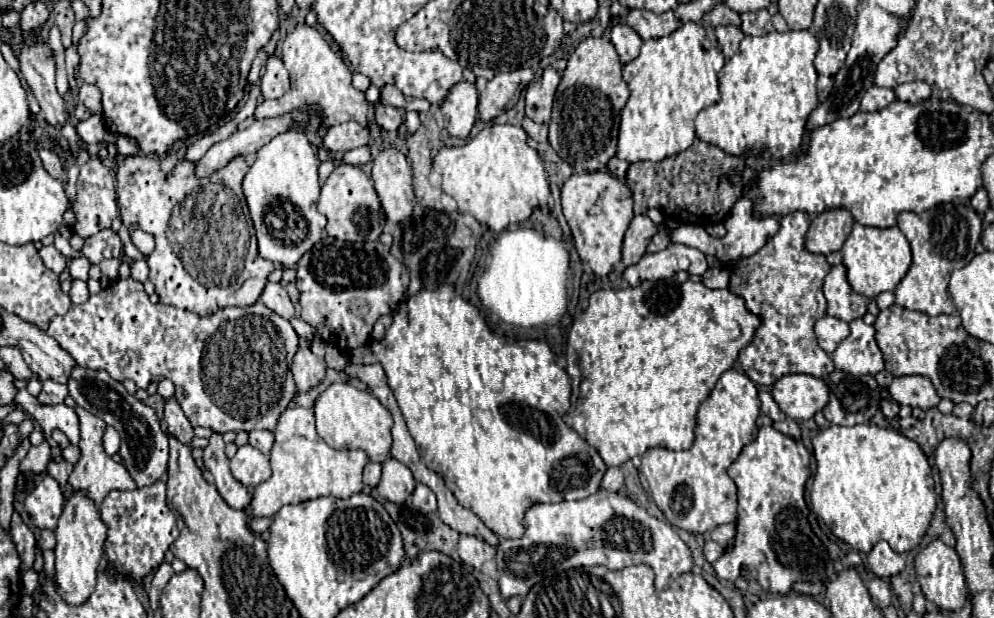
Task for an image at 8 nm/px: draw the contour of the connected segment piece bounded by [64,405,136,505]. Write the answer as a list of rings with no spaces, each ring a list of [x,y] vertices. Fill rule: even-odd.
[[[78,405],[74,407],[74,411],[78,415],[78,419],[80,419],[80,443],[78,443],[78,447],[80,447],[80,459],[74,465],[74,471],[72,471],[70,479],[68,479],[68,487],[66,487],[64,495],[68,497],[74,489],[86,489],[88,497],[96,505],[100,505],[104,501],[104,497],[110,491],[114,491],[114,489],[118,489],[118,491],[136,489],[136,483],[132,481],[132,477],[128,475],[128,471],[120,463],[116,463],[112,457],[108,457],[106,451],[104,451],[104,447],[102,447],[102,437],[104,437],[106,423],[102,419],[98,419],[96,415],[92,415],[90,411],[84,411]]]

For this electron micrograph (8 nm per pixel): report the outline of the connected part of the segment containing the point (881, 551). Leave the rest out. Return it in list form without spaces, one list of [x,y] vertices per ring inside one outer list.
[[[878,541],[874,549],[868,553],[868,567],[874,575],[882,579],[890,579],[904,571],[904,557],[890,549],[886,541]]]

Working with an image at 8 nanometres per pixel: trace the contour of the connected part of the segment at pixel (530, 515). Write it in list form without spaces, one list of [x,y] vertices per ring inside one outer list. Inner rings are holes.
[[[606,489],[596,491],[594,495],[586,497],[584,501],[560,501],[560,503],[534,503],[526,511],[526,533],[520,539],[504,539],[496,547],[496,565],[498,565],[498,589],[504,601],[510,597],[528,595],[532,585],[536,585],[544,575],[556,575],[568,569],[581,569],[601,565],[618,571],[628,565],[650,565],[655,573],[655,587],[657,591],[666,591],[672,581],[688,573],[692,567],[692,555],[688,545],[680,539],[680,535],[666,523],[658,521],[656,517],[648,515],[644,507],[640,507],[634,499],[622,493],[612,493]],[[628,529],[632,529],[634,539],[626,537]]]

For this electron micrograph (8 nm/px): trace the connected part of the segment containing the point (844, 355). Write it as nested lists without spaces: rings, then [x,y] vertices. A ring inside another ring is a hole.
[[[862,319],[850,323],[850,335],[836,347],[832,361],[850,375],[876,375],[884,369],[882,353],[874,341],[874,327]]]

